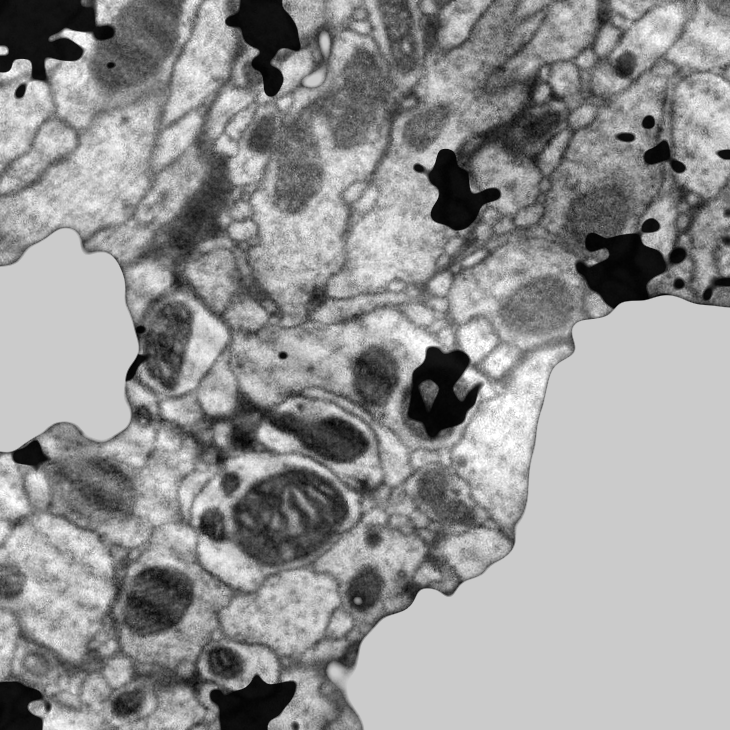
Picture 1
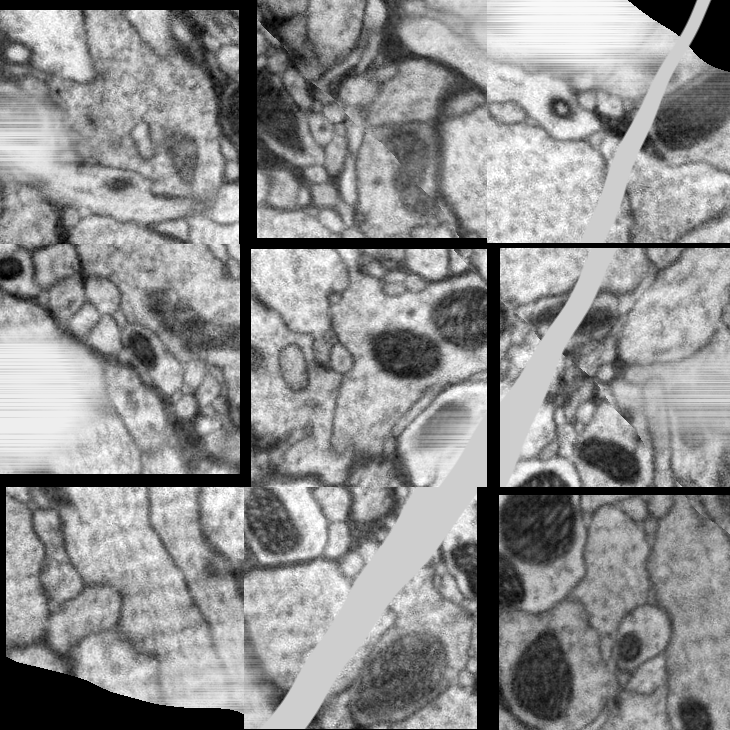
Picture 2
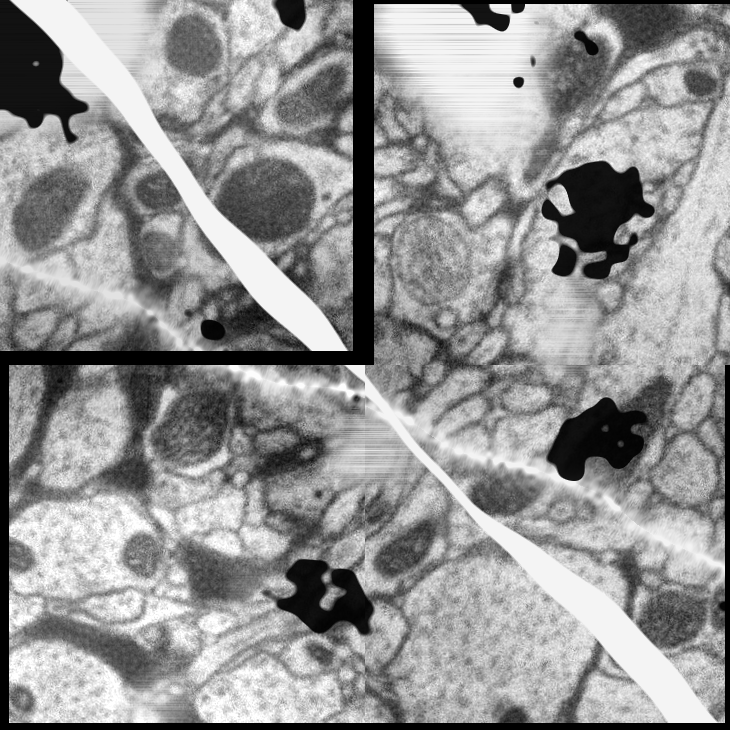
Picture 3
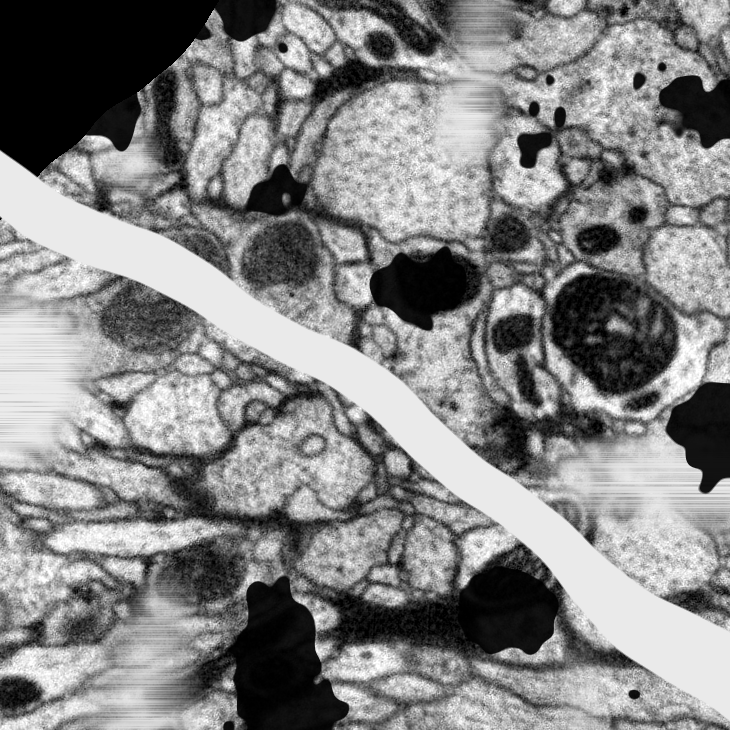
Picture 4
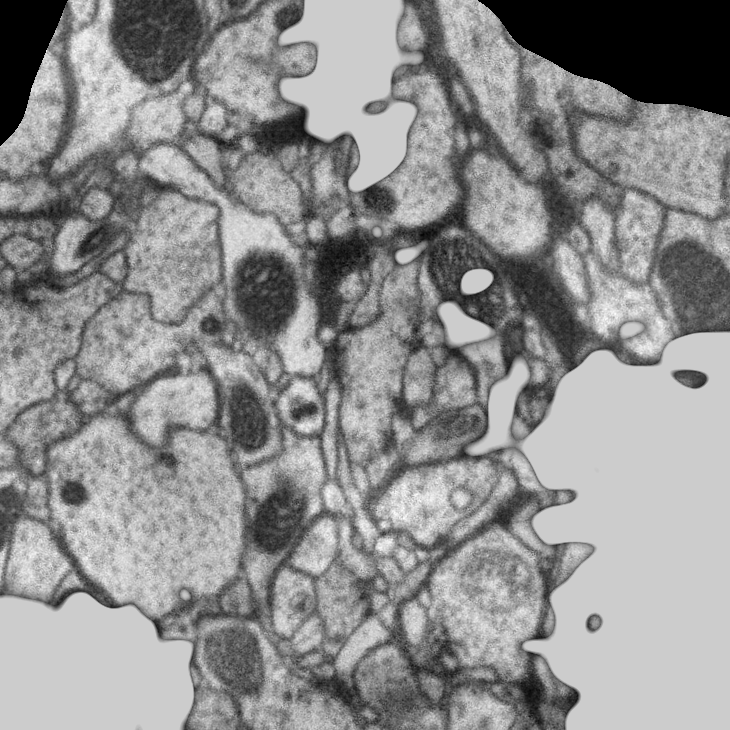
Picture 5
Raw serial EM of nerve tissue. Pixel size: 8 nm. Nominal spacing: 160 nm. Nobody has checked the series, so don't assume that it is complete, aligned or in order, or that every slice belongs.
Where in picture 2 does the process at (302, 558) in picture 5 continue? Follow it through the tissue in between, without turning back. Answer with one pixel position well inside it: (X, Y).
(427, 255)

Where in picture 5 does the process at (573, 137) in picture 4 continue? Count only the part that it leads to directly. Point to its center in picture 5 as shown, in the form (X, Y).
(44, 424)

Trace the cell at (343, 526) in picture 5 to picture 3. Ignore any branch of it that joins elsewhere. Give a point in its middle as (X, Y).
(471, 411)

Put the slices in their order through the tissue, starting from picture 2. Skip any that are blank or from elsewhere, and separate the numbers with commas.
2, 1, 4, 5, 3

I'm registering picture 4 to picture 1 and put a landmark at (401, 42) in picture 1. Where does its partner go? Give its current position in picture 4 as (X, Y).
(136, 570)

